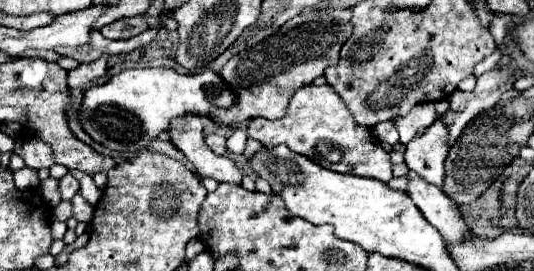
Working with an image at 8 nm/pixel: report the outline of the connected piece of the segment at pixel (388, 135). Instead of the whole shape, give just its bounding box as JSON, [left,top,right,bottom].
[373,121,399,143]

